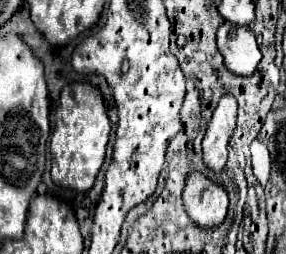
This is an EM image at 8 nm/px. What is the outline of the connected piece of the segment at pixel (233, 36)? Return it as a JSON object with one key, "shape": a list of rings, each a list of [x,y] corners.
{"shape":[[[227,22],[217,30],[217,46],[223,54],[225,68],[241,78],[251,78],[261,62],[261,52],[257,48],[251,30],[235,30]]]}

